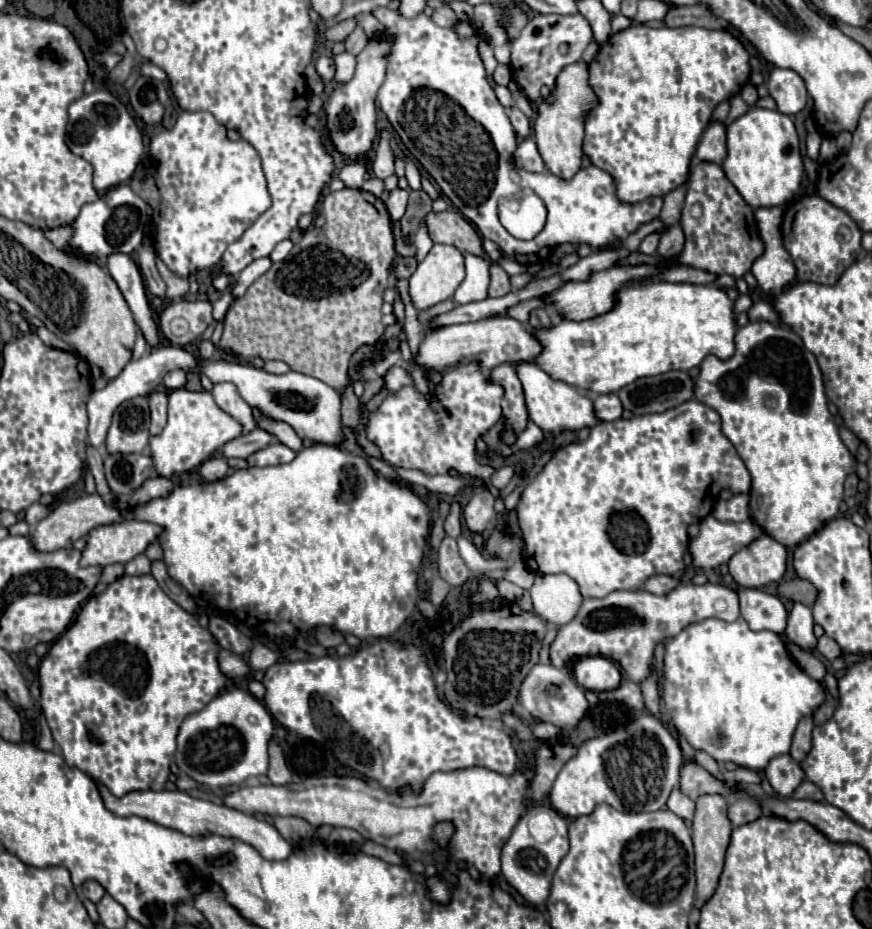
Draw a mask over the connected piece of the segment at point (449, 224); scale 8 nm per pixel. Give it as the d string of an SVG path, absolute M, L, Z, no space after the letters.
M447 209L443 213L429 213L425 217L429 227L429 235L435 243L453 245L459 251L469 251L473 255L483 255L481 237L477 235L475 227L455 209Z

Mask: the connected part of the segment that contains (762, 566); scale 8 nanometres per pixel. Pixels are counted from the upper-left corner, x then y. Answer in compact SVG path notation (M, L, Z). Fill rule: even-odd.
M763 535L731 557L729 573L741 587L763 587L783 579L785 563L785 547L773 537Z

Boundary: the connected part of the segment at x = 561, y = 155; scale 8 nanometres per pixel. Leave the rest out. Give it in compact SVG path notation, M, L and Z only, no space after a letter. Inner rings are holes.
M579 61L561 71L557 77L557 85L553 95L549 95L547 89L541 91L549 103L539 105L539 115L533 123L535 129L535 141L539 145L539 153L547 165L547 169L561 177L571 179L579 167L581 167L581 141L583 141L583 121L587 117L587 111L597 103L589 83L587 83L587 63Z

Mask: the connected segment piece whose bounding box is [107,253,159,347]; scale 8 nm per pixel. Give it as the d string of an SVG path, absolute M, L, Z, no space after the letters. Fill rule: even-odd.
M109 255L107 257L107 269L111 273L111 277L115 279L117 287L121 289L143 337L147 339L147 343L151 347L155 347L159 343L157 337L157 323L151 315L151 307L149 307L149 295L145 293L145 285L143 285L143 277L137 269L137 265L133 263L133 259L129 255Z

